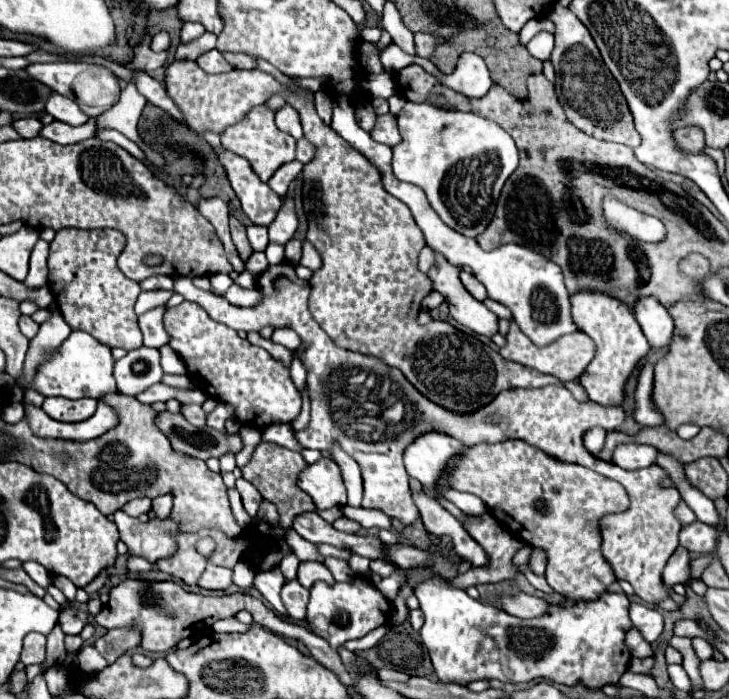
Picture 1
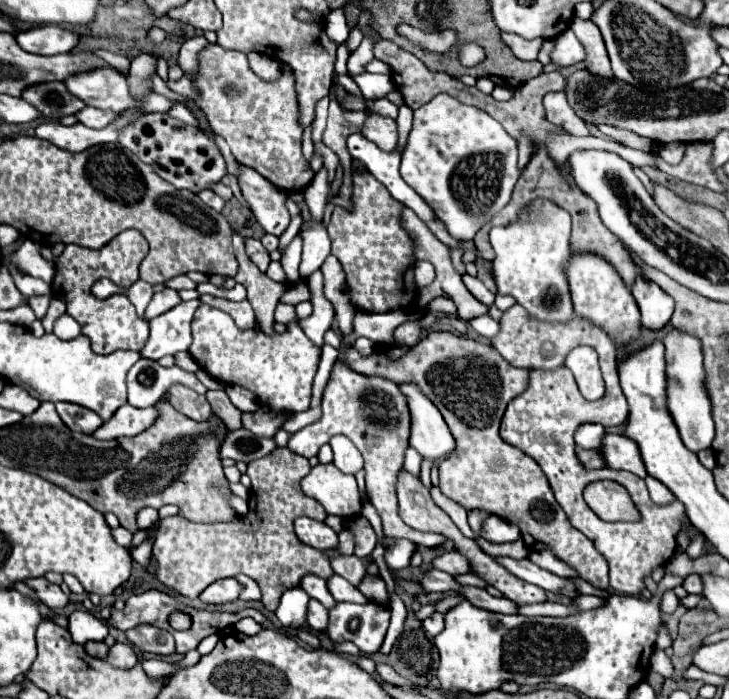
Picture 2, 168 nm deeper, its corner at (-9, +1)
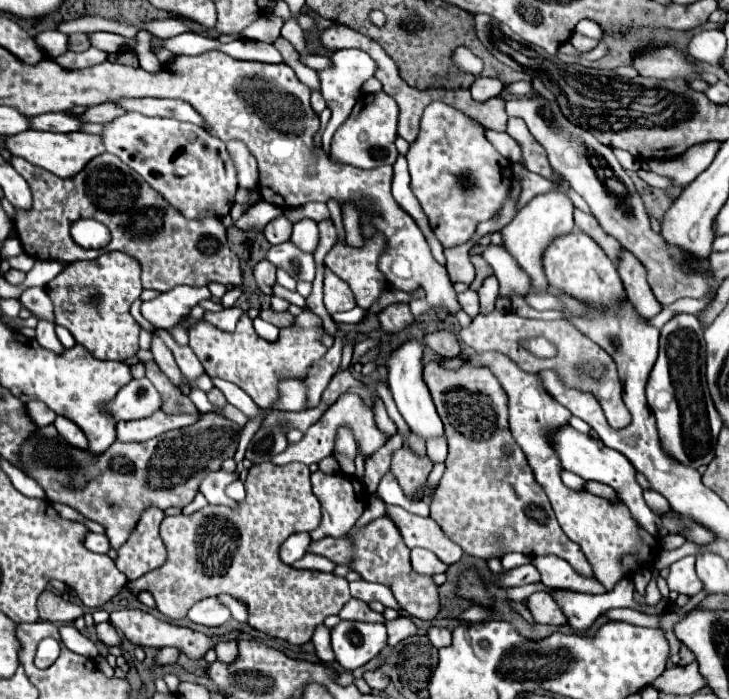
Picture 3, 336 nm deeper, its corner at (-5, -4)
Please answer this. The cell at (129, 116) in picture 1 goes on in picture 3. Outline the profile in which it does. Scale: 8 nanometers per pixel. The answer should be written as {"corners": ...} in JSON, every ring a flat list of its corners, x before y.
{"corners":[[28,129,24,133,18,133,16,137,8,137,6,149,18,157,24,157,26,161,40,165,48,171,52,171,58,177,70,177,76,175,90,159,96,155,104,153,102,143,98,141,98,135,74,131,74,133,44,133,44,131,34,131]]}

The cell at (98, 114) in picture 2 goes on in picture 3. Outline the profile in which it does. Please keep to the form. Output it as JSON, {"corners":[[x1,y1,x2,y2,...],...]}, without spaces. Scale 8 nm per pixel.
{"corners":[[126,113,104,123,100,139,108,153,118,155,126,165,138,171,146,183,150,183,188,219,222,217,232,209,234,193,238,189,234,163,226,151,226,145,202,127,176,119]]}

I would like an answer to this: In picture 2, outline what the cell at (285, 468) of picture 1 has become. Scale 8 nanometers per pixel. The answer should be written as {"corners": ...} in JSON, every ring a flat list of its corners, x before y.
{"corners":[[276,448,266,458,248,464,246,474,250,476,252,486,248,500,250,512,246,516,216,524,190,522,180,514,162,518,152,548,156,578,176,594,194,600,212,582,246,574,258,582,262,604,268,612,276,612,282,594,300,586,306,574,320,576,322,580,330,578,330,574,334,574,330,558,324,556,324,552,302,544,294,534,294,520,298,516,308,516,320,522,328,516,320,502,302,494,300,480,310,470,312,466,306,458,292,454,288,448]]}

